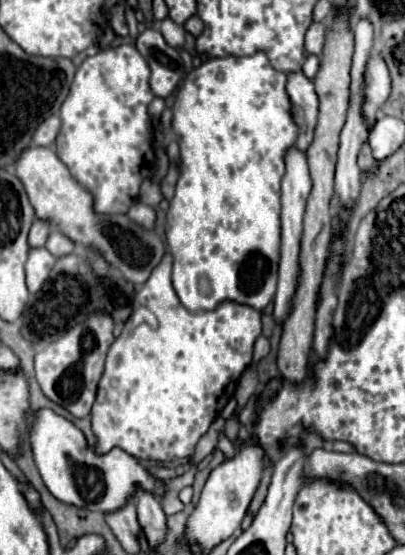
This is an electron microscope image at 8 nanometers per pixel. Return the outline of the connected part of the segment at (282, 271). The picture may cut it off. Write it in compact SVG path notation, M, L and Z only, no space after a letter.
M291 149L285 155L285 177L281 181L281 261L279 261L279 283L275 291L275 307L273 307L273 319L277 325L285 323L285 313L289 313L289 301L293 301L293 293L297 291L297 273L301 273L299 267L299 253L301 253L301 235L303 235L303 215L305 215L305 203L311 193L311 177L307 169L307 157Z

